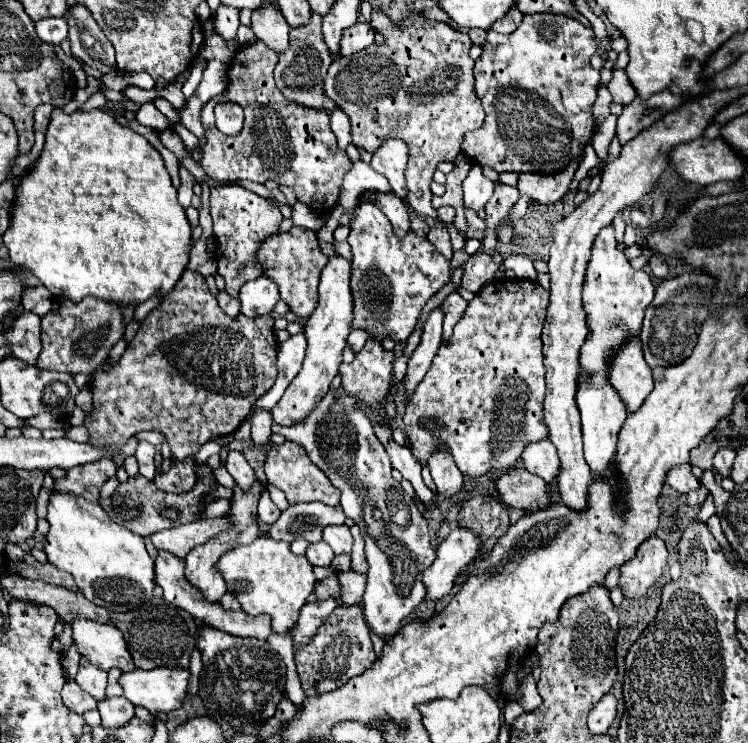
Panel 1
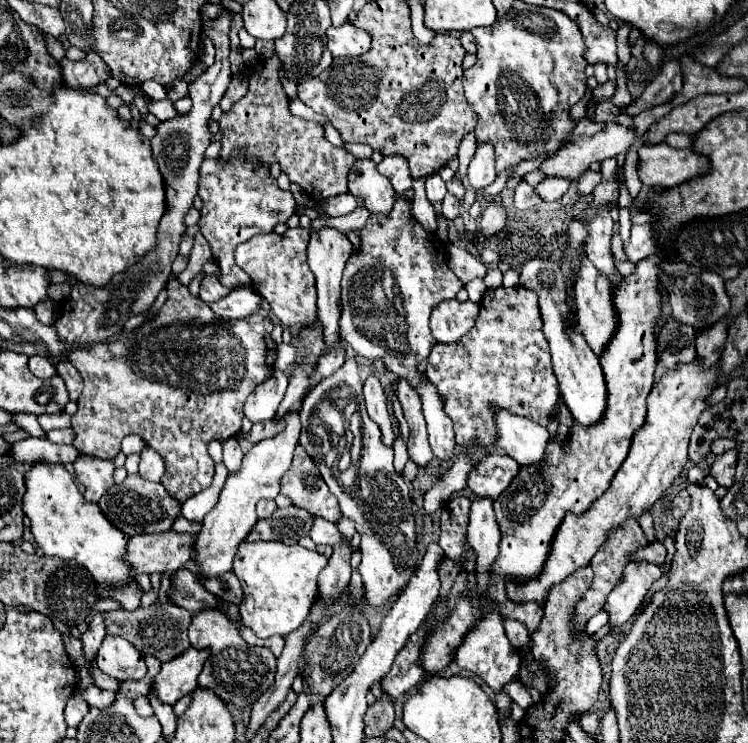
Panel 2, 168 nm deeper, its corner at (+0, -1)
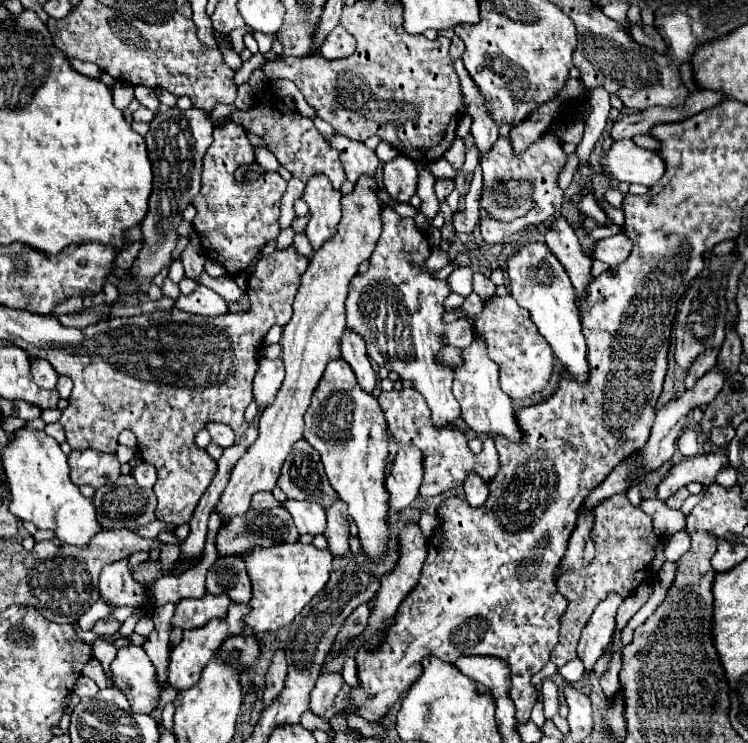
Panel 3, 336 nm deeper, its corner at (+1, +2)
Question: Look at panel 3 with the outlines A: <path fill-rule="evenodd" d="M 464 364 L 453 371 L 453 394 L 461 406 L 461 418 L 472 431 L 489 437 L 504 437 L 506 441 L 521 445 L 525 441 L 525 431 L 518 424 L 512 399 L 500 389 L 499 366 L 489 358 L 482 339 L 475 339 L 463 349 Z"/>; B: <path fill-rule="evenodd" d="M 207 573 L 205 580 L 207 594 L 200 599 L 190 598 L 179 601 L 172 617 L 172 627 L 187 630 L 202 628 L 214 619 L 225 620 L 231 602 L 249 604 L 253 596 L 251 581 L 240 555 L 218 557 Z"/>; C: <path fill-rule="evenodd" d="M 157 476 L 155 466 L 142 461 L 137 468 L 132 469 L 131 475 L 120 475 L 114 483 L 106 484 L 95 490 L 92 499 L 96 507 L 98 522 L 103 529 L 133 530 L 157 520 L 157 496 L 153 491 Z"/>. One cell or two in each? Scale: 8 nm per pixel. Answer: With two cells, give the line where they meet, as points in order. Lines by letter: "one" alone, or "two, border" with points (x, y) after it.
A: one
B: two, border (207, 593), (224, 593), (231, 601)
C: two, border (131, 474), (140, 486), (152, 489)

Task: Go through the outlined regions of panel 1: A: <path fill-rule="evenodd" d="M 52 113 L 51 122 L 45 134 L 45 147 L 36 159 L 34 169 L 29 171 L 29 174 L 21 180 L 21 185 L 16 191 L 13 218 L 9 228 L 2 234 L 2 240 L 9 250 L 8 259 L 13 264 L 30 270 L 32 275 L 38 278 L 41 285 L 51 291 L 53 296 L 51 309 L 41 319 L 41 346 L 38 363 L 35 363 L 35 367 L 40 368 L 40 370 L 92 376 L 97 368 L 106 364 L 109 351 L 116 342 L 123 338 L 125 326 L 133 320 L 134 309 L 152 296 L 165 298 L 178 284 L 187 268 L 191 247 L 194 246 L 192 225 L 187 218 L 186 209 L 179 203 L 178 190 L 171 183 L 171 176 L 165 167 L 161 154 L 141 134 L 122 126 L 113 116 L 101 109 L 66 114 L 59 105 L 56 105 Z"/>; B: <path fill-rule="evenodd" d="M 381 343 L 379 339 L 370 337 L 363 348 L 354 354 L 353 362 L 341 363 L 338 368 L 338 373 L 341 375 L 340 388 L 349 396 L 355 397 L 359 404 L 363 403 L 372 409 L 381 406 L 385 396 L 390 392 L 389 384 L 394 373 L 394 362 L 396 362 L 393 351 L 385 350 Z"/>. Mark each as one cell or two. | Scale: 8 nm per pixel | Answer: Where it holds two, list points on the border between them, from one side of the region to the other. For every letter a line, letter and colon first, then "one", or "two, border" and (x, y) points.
A: two, border (53, 296), (63, 295), (76, 303), (83, 297), (92, 295), (98, 299), (134, 308)
B: one

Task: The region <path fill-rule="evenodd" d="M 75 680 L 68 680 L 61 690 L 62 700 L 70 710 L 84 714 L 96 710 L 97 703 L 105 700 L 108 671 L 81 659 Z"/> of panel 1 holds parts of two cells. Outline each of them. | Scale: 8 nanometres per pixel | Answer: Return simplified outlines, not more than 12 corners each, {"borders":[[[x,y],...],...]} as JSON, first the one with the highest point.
{"borders":[[[81,659],[74,682],[98,703],[105,700],[108,671]],[[68,680],[61,690],[70,710],[84,714],[97,709],[97,701]]]}

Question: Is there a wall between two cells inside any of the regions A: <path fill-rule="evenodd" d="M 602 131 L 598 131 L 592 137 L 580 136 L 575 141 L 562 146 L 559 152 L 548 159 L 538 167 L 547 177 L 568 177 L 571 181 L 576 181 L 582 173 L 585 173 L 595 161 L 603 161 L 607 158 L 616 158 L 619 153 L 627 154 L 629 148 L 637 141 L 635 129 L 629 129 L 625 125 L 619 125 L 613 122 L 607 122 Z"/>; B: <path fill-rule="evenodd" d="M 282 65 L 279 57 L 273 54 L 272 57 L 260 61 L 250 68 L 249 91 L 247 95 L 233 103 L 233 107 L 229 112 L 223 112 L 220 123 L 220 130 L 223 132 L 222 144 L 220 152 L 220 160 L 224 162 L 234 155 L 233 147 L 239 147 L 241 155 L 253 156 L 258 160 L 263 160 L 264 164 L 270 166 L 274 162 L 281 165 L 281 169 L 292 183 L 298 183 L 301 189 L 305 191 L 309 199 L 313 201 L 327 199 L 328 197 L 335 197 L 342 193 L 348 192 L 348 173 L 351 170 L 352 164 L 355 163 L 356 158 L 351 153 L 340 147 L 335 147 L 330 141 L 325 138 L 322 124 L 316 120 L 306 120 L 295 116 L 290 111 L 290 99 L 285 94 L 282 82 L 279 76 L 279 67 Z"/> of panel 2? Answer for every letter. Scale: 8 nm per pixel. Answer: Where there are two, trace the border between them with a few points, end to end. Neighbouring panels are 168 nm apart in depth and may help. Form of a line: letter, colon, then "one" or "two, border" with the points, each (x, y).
A: one
B: one

